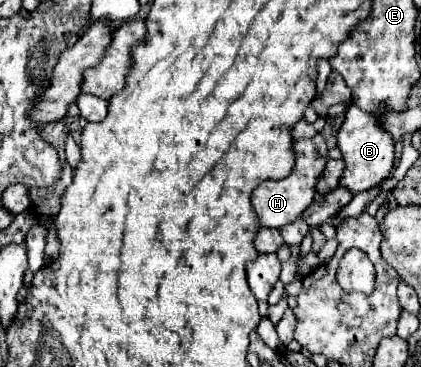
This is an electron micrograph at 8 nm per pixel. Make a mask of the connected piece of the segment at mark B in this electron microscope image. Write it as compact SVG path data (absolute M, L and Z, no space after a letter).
M355 102L349 104L345 122L337 136L337 146L343 152L345 160L345 170L339 184L351 192L369 190L391 174L391 168L395 164L395 140L391 132L383 128L383 112L387 112L387 106L379 106L375 112L363 112Z

